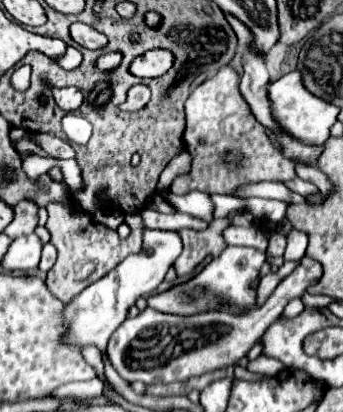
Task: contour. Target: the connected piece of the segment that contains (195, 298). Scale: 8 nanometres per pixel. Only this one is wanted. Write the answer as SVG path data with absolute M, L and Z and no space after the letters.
M228 246L218 258L214 258L192 280L188 280L184 284L178 284L178 286L172 286L170 290L166 290L162 294L150 296L148 298L148 306L156 308L160 312L180 314L180 316L190 316L190 314L212 310L222 302L236 304L236 306L242 306L242 308L250 310L250 308L254 308L254 302L256 302L256 290L252 288L252 282L258 278L258 270L261 269L265 262L266 256L264 256L264 252L260 252L256 248Z

